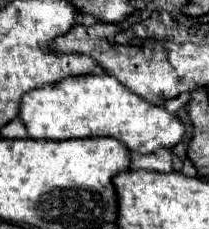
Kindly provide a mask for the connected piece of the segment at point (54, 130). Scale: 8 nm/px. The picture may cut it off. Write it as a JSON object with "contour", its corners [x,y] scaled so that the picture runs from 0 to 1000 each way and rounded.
{"contour":[[[522,319],[321,336],[263,371],[139,397],[100,432],[91,520],[110,520],[148,607],[311,616],[550,598],[636,668],[732,668],[770,642],[837,642],[856,616],[876,616],[895,572],[895,546],[837,493],[656,424]]]}

